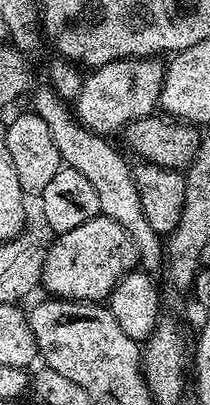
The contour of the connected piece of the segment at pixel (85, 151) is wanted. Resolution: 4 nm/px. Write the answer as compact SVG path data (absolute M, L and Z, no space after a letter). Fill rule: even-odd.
M45 86L36 92L30 104L31 111L36 112L50 126L50 134L54 134L54 146L58 146L61 161L67 167L78 170L78 174L90 178L90 186L98 194L98 206L101 216L109 216L116 220L126 234L136 243L138 260L145 269L159 269L164 258L164 244L161 233L150 226L146 214L142 211L142 198L138 198L138 186L133 167L124 161L125 153L107 144L108 140L103 135L92 132L77 121L73 109L56 93L55 88ZM124 155L124 156L123 156ZM145 264L145 265L144 265Z

